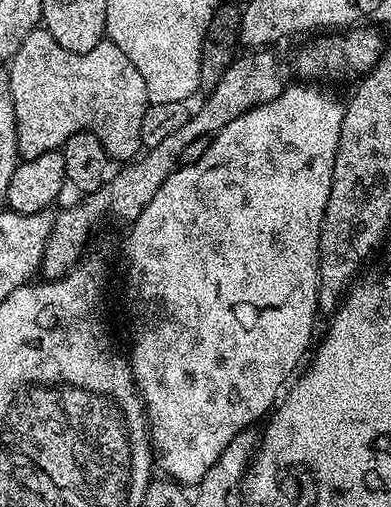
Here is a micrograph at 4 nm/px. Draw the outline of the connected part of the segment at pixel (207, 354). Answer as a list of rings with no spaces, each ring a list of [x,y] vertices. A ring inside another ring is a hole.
[[[285,87],[284,93],[274,98],[274,102],[266,102],[242,114],[242,118],[234,118],[234,122],[222,126],[222,130],[209,139],[208,149],[202,158],[193,165],[183,165],[172,172],[170,178],[158,186],[158,194],[150,198],[146,210],[142,210],[127,229],[126,236],[132,239],[132,288],[124,284],[122,296],[128,307],[128,320],[132,323],[132,377],[144,402],[155,459],[159,467],[161,464],[169,472],[165,473],[181,486],[199,485],[206,470],[218,462],[222,450],[230,446],[234,437],[245,428],[253,427],[257,423],[255,420],[263,421],[273,411],[290,377],[301,367],[300,359],[304,355],[305,359],[313,347],[312,331],[316,328],[320,302],[320,227],[330,198],[344,110],[345,105],[341,101],[339,104],[330,93],[320,88]],[[144,236],[148,236],[148,248],[152,248],[152,252],[148,252],[148,260],[144,260],[144,244],[140,244],[140,252],[136,252],[136,240],[144,240]]]

